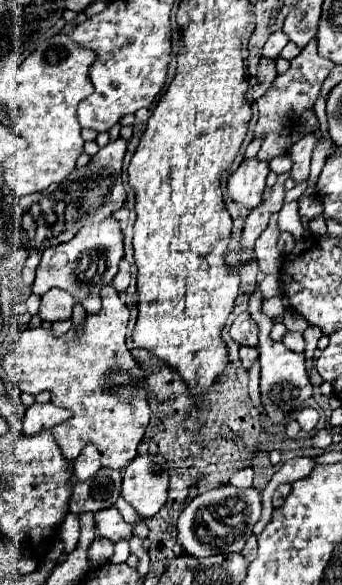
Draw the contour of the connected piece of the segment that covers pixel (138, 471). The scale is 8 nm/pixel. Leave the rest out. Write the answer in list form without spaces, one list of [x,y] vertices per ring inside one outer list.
[[[151,453],[137,455],[123,471],[121,497],[139,517],[153,517],[167,499],[167,463],[159,463]]]

